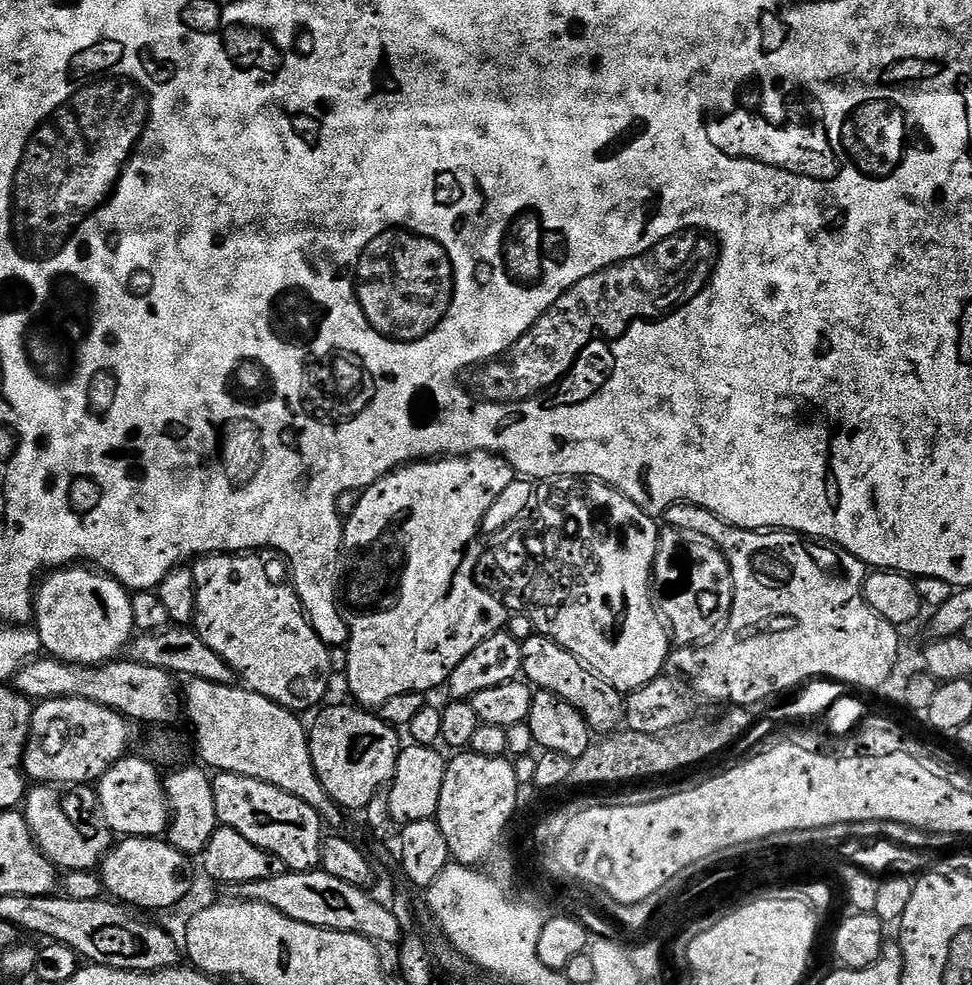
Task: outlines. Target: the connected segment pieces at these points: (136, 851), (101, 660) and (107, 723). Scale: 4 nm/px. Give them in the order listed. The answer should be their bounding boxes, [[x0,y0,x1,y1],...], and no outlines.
[[98,838,192,909],[34,566,136,664],[22,696,133,786]]

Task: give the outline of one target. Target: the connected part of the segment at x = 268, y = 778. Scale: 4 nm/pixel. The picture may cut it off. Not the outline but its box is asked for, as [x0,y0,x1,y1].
[182,679,345,829]

